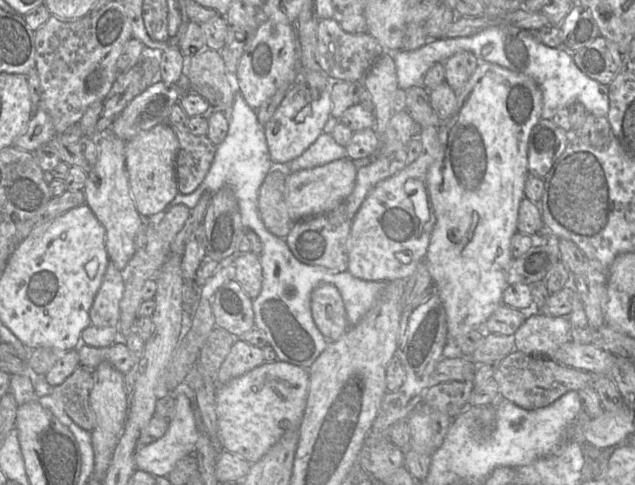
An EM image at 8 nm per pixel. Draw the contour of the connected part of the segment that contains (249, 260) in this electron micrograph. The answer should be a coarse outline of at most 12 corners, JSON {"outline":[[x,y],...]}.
{"outline":[[233,258],[235,280],[254,300],[262,289],[260,258]]}

